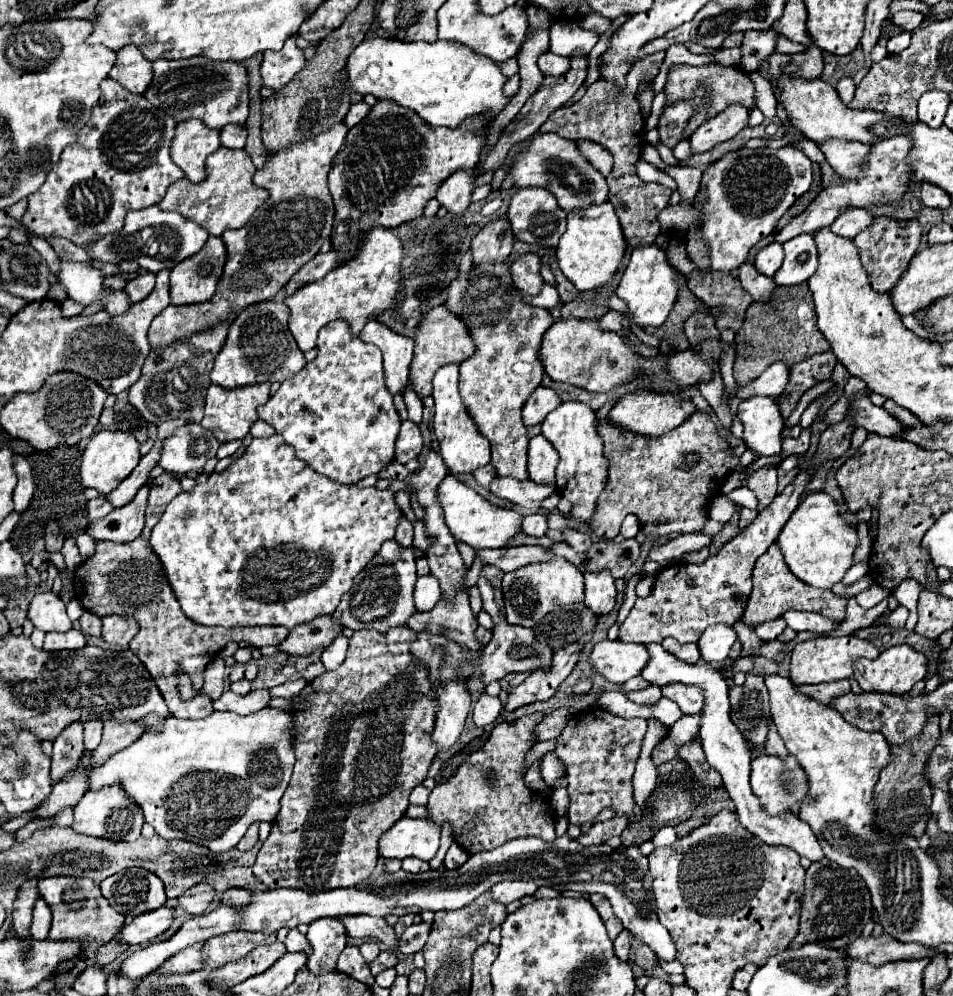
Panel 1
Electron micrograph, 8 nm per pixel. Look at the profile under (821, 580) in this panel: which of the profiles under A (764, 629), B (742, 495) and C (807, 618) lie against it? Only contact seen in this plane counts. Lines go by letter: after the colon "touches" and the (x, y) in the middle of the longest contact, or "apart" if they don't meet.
A: apart
B: apart
C: apart

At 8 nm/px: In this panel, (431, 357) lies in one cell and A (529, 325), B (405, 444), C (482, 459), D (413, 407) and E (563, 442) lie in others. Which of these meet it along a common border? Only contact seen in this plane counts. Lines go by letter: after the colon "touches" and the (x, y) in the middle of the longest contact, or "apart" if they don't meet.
A: touches (467, 331)
B: apart
C: touches (436, 371)
D: touches (414, 391)
E: apart

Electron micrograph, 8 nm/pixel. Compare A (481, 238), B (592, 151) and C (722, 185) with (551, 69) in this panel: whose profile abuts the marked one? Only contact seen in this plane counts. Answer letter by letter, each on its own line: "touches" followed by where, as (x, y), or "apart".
A: apart
B: apart
C: apart

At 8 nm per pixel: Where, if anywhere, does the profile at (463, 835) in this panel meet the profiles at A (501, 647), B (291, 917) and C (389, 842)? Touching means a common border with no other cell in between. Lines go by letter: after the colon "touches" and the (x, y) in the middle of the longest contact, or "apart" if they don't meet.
A: apart
B: touches (514, 839)
C: touches (434, 823)

